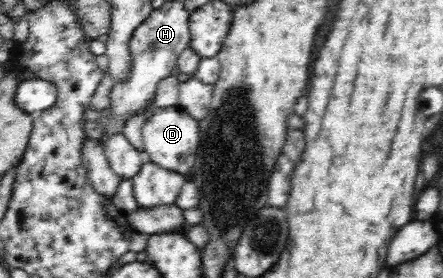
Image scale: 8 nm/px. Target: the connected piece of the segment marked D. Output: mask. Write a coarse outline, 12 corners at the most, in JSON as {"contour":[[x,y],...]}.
{"contour":[[157,107],[142,127],[144,156],[190,176],[199,119]]}

